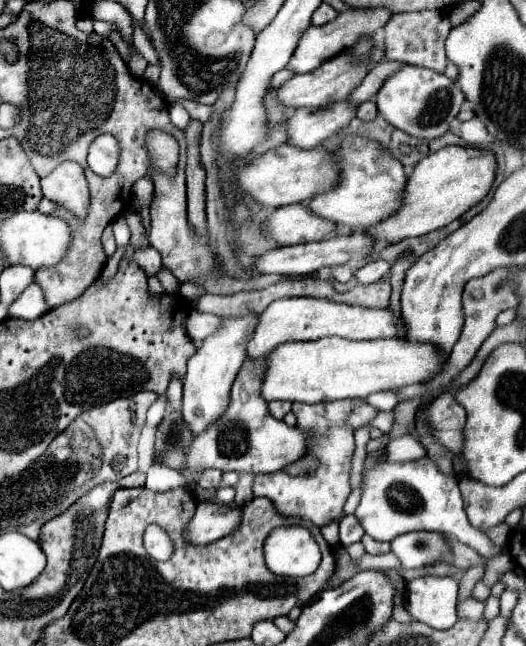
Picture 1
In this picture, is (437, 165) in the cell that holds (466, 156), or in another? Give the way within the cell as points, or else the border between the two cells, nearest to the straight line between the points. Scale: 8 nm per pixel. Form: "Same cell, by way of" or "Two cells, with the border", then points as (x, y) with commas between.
Same cell, by way of (451, 167)

